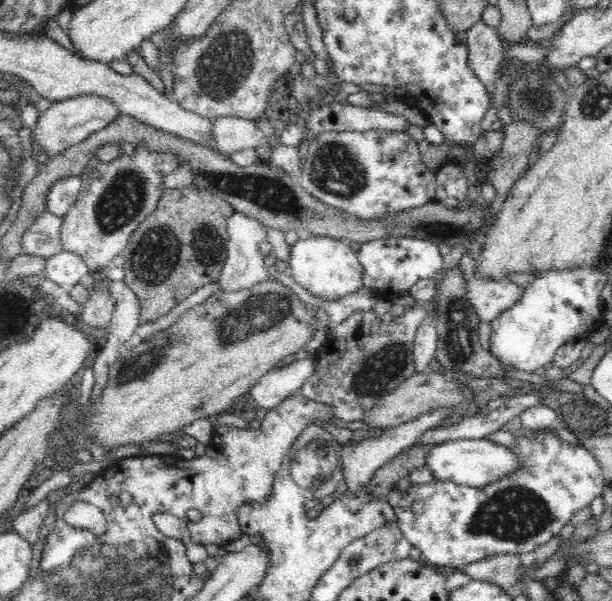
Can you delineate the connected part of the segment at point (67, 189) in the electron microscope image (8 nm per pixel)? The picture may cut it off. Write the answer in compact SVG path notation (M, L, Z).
M67 175L54 182L47 192L46 211L63 218L69 208L77 202L81 194L82 180L80 176Z

